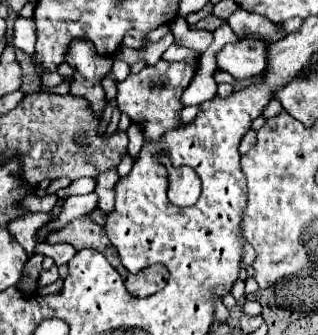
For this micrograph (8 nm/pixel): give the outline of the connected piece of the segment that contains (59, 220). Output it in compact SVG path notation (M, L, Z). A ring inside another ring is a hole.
M96 193L68 197L68 199L64 201L64 205L62 205L60 215L58 215L52 223L48 223L48 225L44 225L44 227L38 229L38 233L36 233L36 241L38 241L38 243L44 243L46 237L48 237L52 231L58 231L58 229L66 227L72 219L82 217L82 215L94 211L96 207L98 207L98 197L96 197Z

